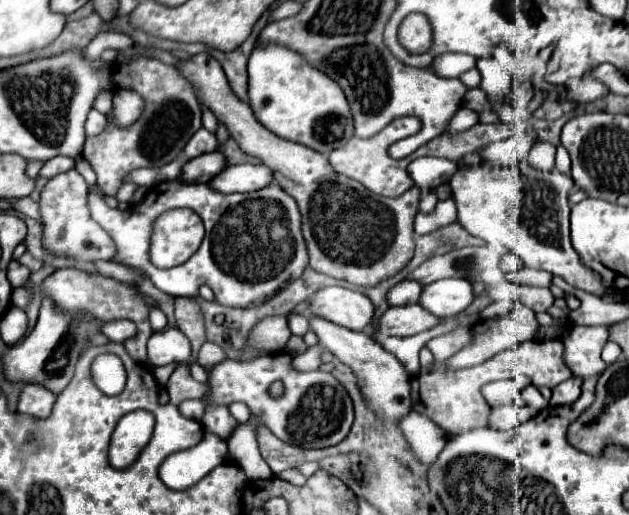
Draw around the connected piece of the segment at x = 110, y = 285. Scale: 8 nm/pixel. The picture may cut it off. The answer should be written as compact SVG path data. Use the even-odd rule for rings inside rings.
M62 268L56 270L54 274L50 274L44 282L42 282L42 292L46 296L50 296L56 306L60 310L72 310L72 312L92 312L98 320L102 322L112 322L112 320L132 320L137 326L137 341L126 341L124 346L128 354L140 362L140 364L148 364L146 360L146 342L152 334L150 322L148 322L148 314L150 314L150 306L146 304L146 300L140 300L140 294L134 288L134 302L132 302L132 284L124 284L118 282L114 278L102 276L102 274L86 274L78 268ZM134 304L134 308L132 308Z

